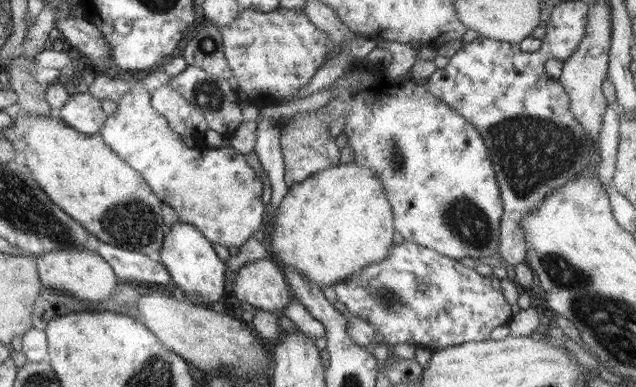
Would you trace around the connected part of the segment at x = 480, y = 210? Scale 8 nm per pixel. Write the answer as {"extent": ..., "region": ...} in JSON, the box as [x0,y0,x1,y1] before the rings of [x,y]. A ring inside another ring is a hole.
{"extent":[323,57,503,261],"region":[[[367,57],[355,58],[345,66],[345,74],[334,82],[338,88],[338,93],[323,107],[330,118],[330,122],[335,120],[345,120],[344,133],[347,134],[347,146],[353,150],[356,162],[363,168],[370,168],[381,181],[382,190],[385,191],[386,199],[391,205],[393,213],[394,230],[397,230],[404,240],[415,242],[425,248],[431,248],[443,256],[448,256],[453,260],[459,261],[461,258],[479,259],[485,256],[495,256],[498,252],[498,238],[500,237],[500,220],[503,215],[503,202],[501,200],[499,185],[496,181],[495,171],[492,167],[489,149],[485,146],[480,132],[473,126],[460,112],[450,107],[445,101],[437,98],[428,88],[421,84],[421,81],[415,81],[410,76],[399,77],[396,80],[388,78],[387,68],[383,65],[375,65]]]}

